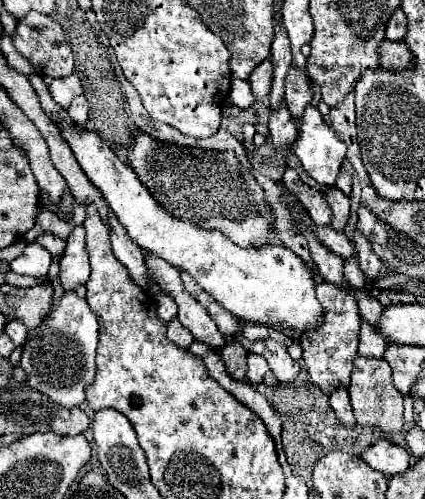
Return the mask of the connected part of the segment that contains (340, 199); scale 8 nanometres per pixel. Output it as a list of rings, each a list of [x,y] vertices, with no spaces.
[[[329,188],[325,192],[327,196],[327,202],[331,204],[331,210],[333,210],[333,220],[331,220],[331,226],[339,232],[343,232],[347,220],[349,220],[349,198],[337,190],[337,188]]]

